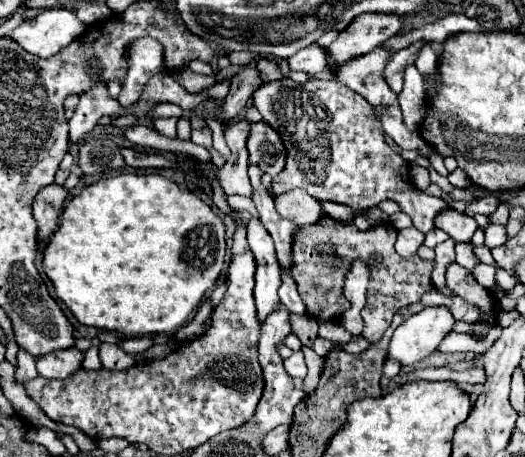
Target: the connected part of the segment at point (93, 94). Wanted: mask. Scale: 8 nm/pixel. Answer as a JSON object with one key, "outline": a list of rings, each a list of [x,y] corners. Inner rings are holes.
{"outline":[[[96,85],[94,89],[80,95],[80,103],[70,119],[70,145],[76,145],[86,133],[90,133],[98,119],[104,115],[126,115],[128,107],[122,107],[116,99],[108,95],[106,85]]]}

